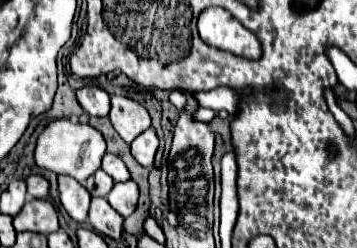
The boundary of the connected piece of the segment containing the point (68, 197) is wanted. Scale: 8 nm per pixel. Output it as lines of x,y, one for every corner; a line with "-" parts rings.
59,176
59,198
67,214
75,222
85,222
87,212
89,212
89,200
91,194
83,184
79,184
75,178
69,176

